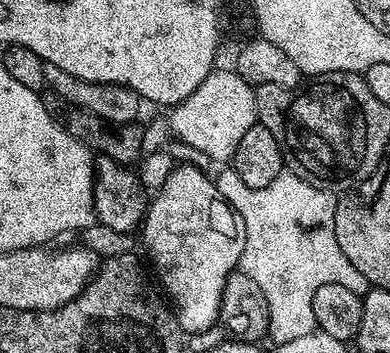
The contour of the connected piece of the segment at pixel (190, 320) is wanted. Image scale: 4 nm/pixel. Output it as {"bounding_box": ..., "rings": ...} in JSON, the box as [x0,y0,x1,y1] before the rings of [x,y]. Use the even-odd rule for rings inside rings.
{"bounding_box":[141,164,245,335],"rings":[[[190,164],[173,168],[166,182],[149,201],[149,208],[141,229],[142,242],[164,286],[163,291],[175,308],[181,333],[192,335],[219,321],[222,290],[226,278],[237,269],[245,249],[245,223],[240,215],[222,198],[215,179]]]}

